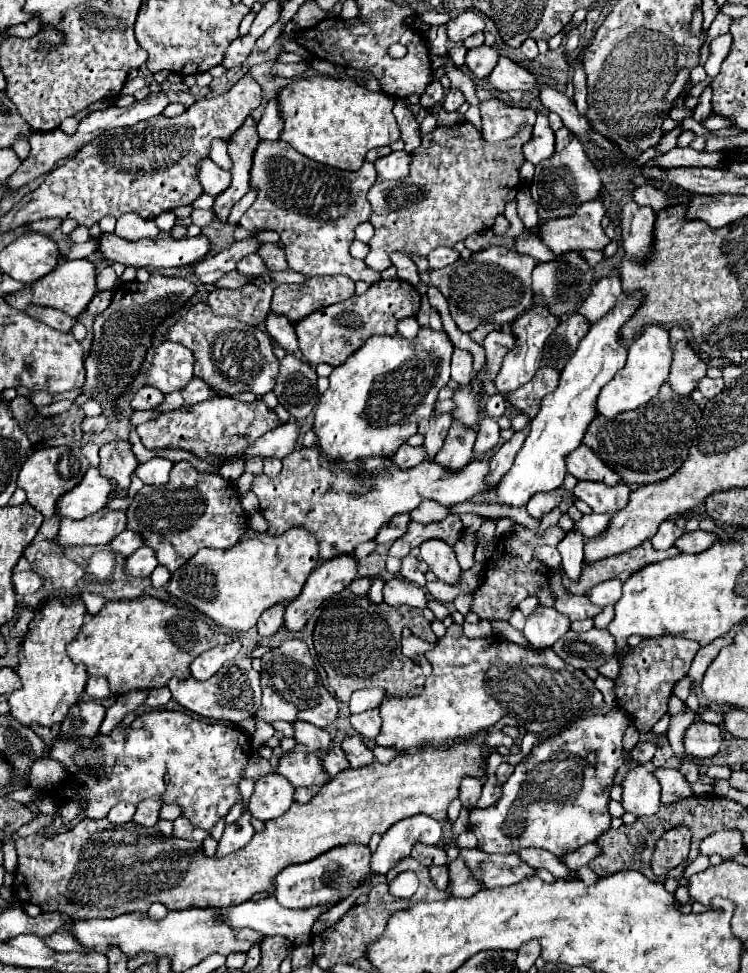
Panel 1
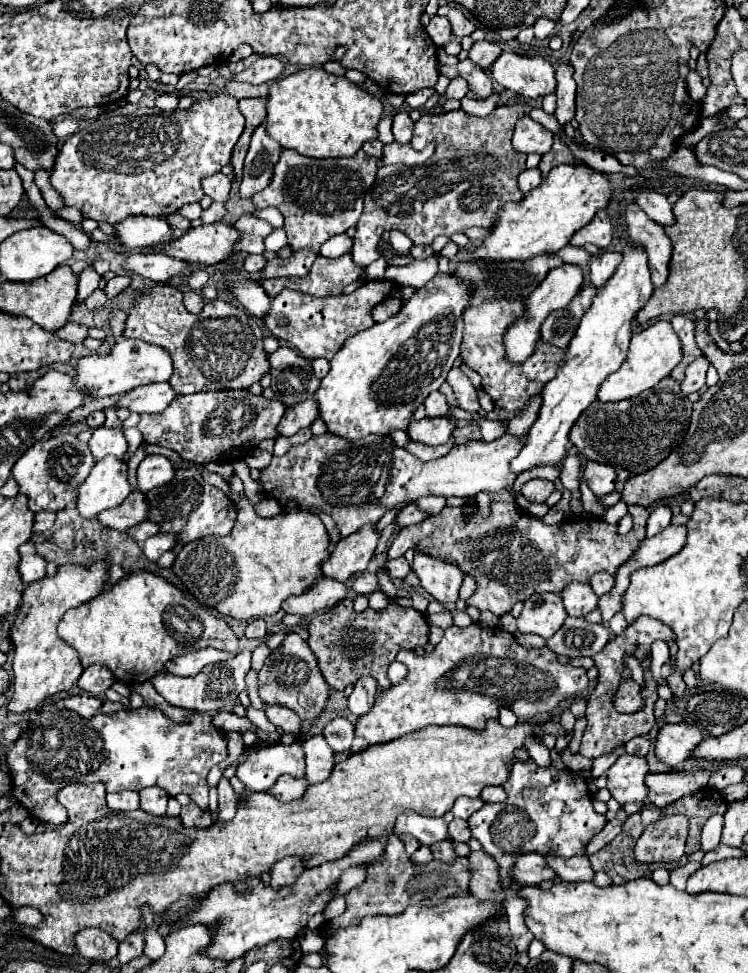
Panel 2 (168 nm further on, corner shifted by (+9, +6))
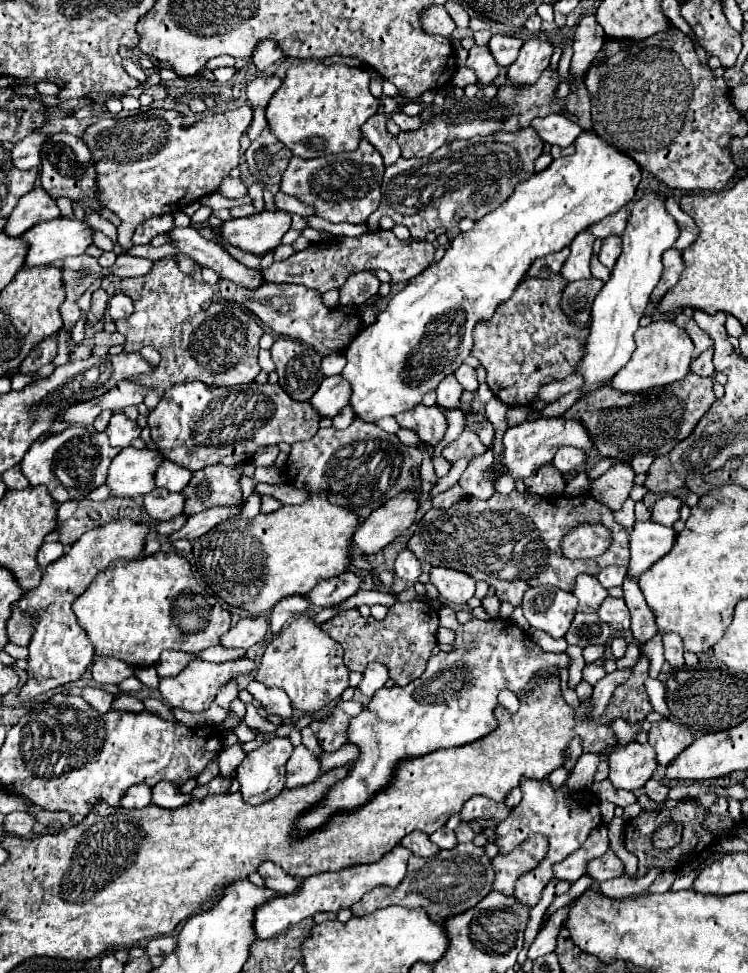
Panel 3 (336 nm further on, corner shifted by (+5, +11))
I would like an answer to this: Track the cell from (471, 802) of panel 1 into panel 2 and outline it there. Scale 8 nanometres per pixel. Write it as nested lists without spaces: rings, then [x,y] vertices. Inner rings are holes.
[[[460,796],[456,802],[454,802],[454,808],[452,808],[452,814],[454,818],[462,818],[462,820],[468,820],[476,810],[482,808],[482,800],[472,800],[472,798],[466,798],[466,796]]]

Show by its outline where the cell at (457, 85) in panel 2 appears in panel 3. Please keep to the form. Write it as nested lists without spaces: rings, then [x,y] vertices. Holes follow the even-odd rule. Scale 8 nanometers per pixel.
[[[458,67],[454,77],[452,77],[452,85],[456,85],[456,87],[466,87],[466,85],[476,83],[476,81],[478,81],[476,73],[472,69],[468,69],[468,67]]]

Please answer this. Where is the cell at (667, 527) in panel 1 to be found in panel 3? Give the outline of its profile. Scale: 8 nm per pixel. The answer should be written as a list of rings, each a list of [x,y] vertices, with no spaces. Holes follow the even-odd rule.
[[[662,495],[652,507],[652,519],[660,525],[672,527],[672,523],[680,519],[680,507],[682,507],[682,501],[678,497]]]

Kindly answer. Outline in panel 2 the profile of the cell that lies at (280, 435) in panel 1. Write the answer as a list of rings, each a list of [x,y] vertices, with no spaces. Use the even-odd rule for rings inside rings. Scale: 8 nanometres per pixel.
[[[308,398],[306,402],[300,402],[298,406],[292,406],[286,410],[282,422],[278,424],[278,436],[292,438],[300,428],[310,426],[310,422],[318,416],[318,406],[314,398]]]

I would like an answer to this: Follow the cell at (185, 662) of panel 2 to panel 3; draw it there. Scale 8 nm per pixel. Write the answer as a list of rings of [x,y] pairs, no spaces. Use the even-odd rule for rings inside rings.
[[[166,651],[162,653],[158,665],[156,665],[156,671],[158,671],[158,677],[174,677],[178,675],[192,659],[196,659],[194,655],[190,653],[182,653],[182,651]]]

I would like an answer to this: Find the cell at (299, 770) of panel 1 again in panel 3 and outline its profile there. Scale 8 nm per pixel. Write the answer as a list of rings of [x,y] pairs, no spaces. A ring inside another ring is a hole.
[[[274,737],[248,753],[236,767],[240,793],[248,805],[266,803],[286,787],[286,761],[290,759],[292,749],[288,739]]]

